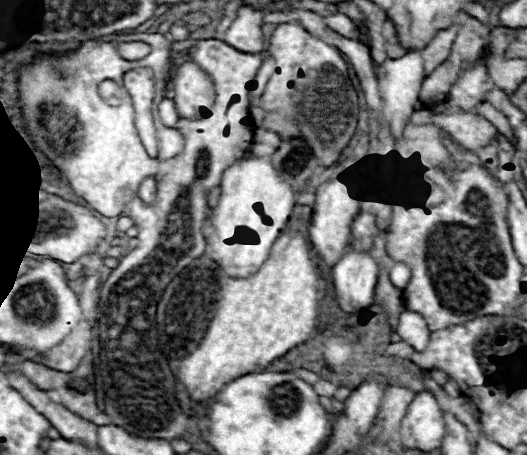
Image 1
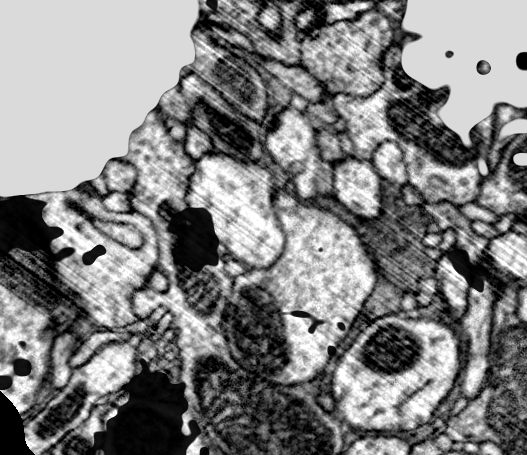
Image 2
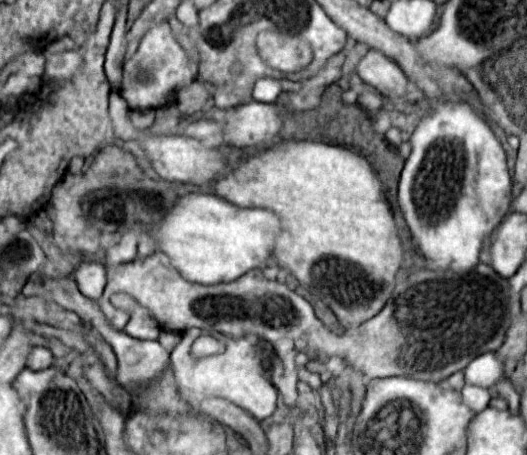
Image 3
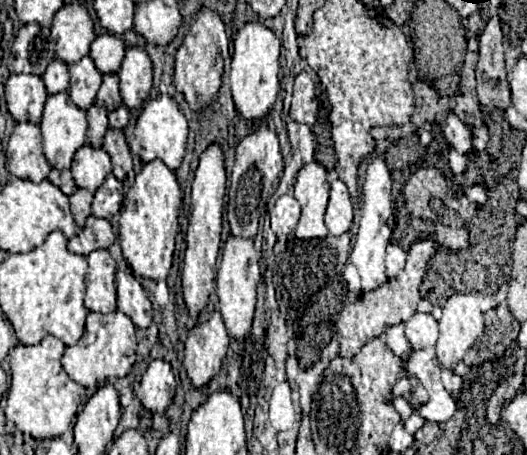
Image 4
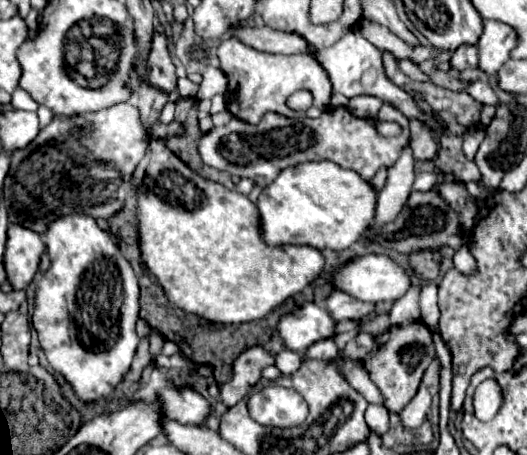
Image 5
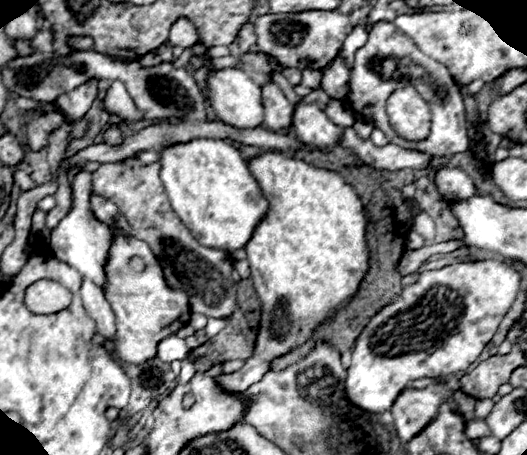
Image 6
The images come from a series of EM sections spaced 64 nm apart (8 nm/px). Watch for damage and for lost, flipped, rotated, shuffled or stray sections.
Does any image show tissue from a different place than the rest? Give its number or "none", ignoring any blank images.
4

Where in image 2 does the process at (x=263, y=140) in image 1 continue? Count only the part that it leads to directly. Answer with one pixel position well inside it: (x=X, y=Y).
(x=197, y=144)

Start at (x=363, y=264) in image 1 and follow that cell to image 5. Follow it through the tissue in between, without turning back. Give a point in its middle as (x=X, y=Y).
(x=299, y=328)

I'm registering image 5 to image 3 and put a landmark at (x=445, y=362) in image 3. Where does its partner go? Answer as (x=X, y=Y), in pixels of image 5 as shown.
(x=60, y=130)

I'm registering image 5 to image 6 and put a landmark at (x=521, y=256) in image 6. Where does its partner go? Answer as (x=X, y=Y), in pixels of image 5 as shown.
(x=99, y=428)

